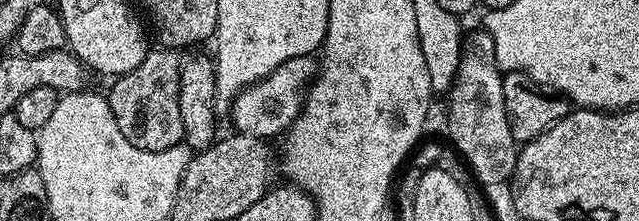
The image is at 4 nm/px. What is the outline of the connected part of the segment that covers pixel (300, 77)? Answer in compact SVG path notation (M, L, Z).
M312 56L287 59L287 63L275 67L263 81L248 85L231 103L232 128L238 133L262 139L273 139L276 133L277 136L284 134L289 124L301 114L301 103L318 68L318 62Z

